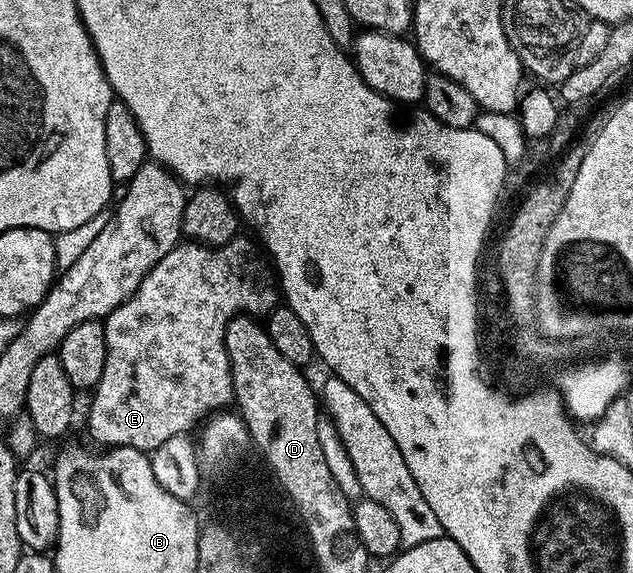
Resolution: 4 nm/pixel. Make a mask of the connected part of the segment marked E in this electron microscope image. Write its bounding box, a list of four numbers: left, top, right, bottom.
[87,238,281,454]

